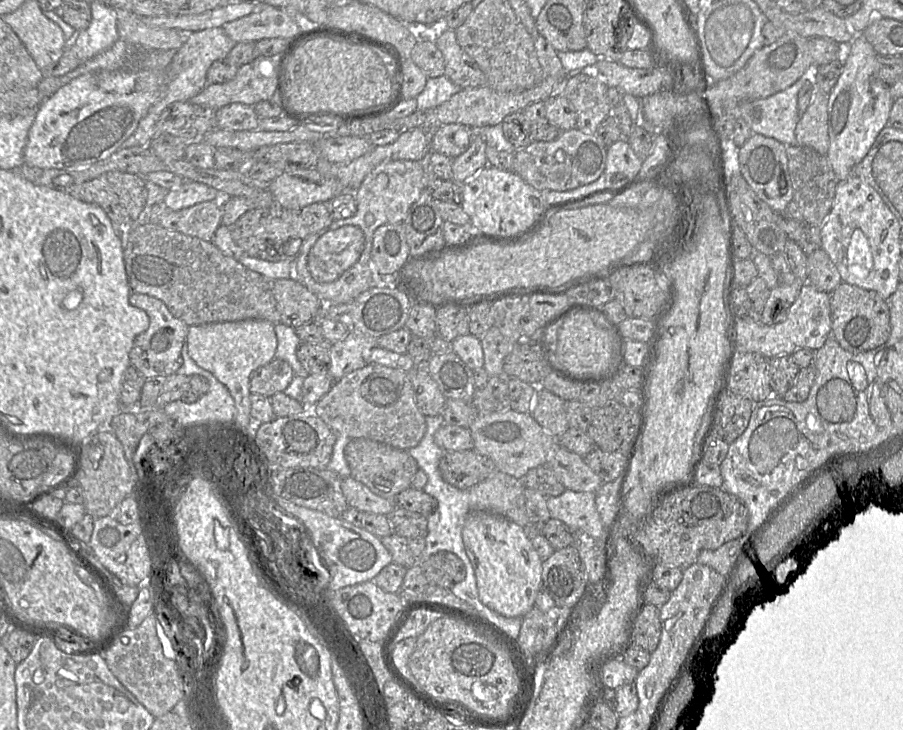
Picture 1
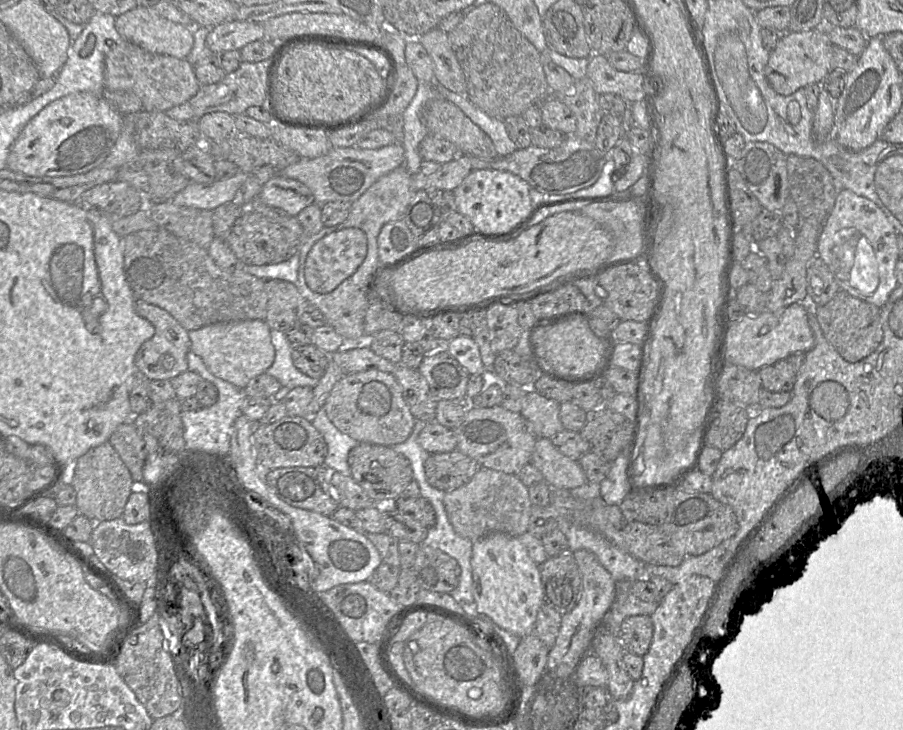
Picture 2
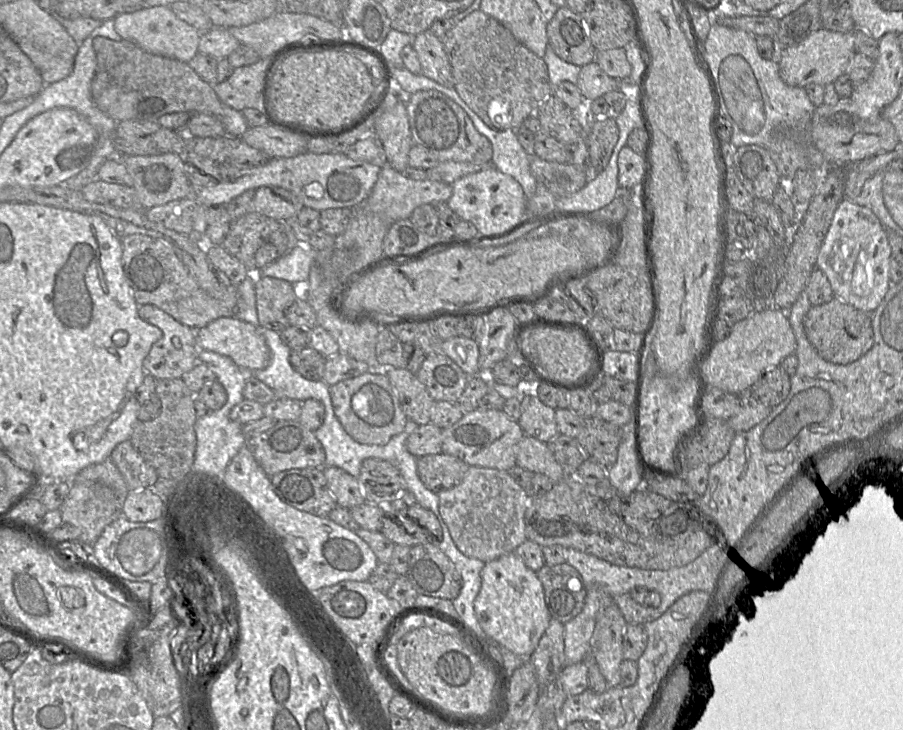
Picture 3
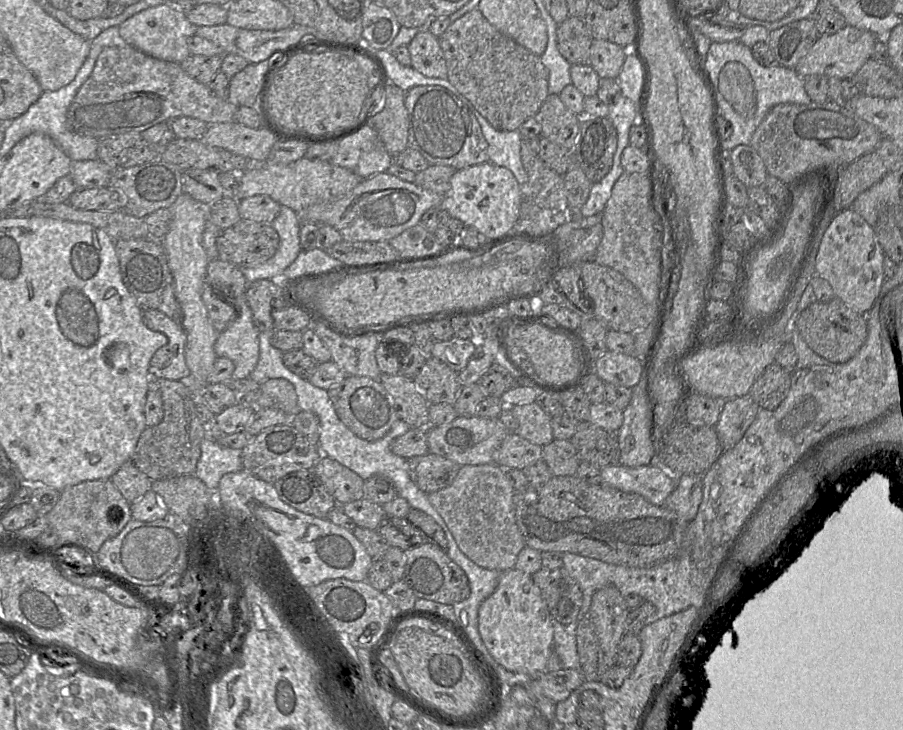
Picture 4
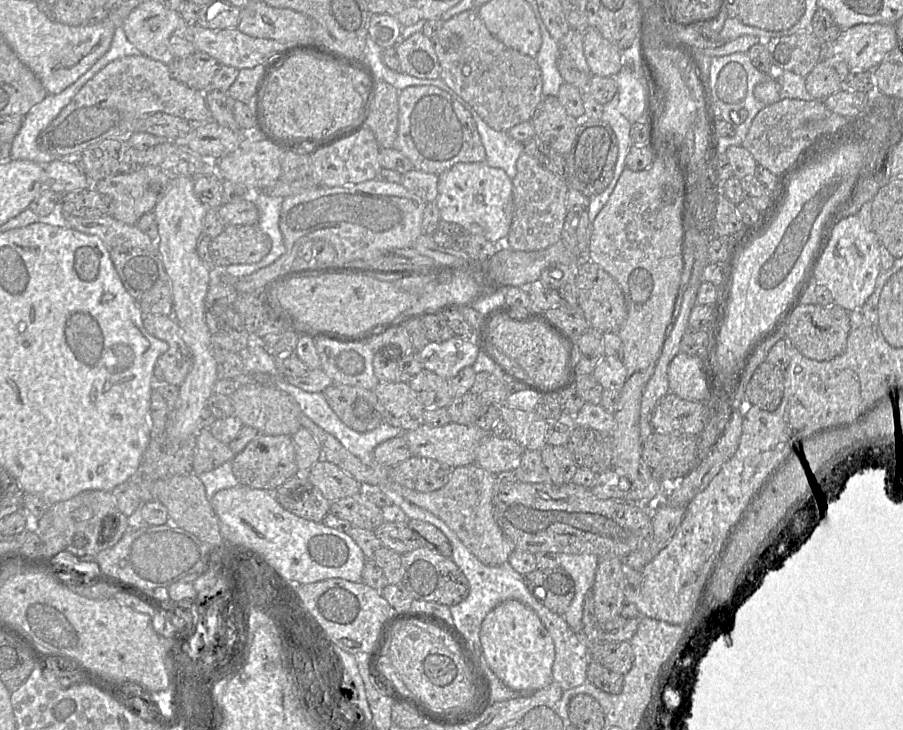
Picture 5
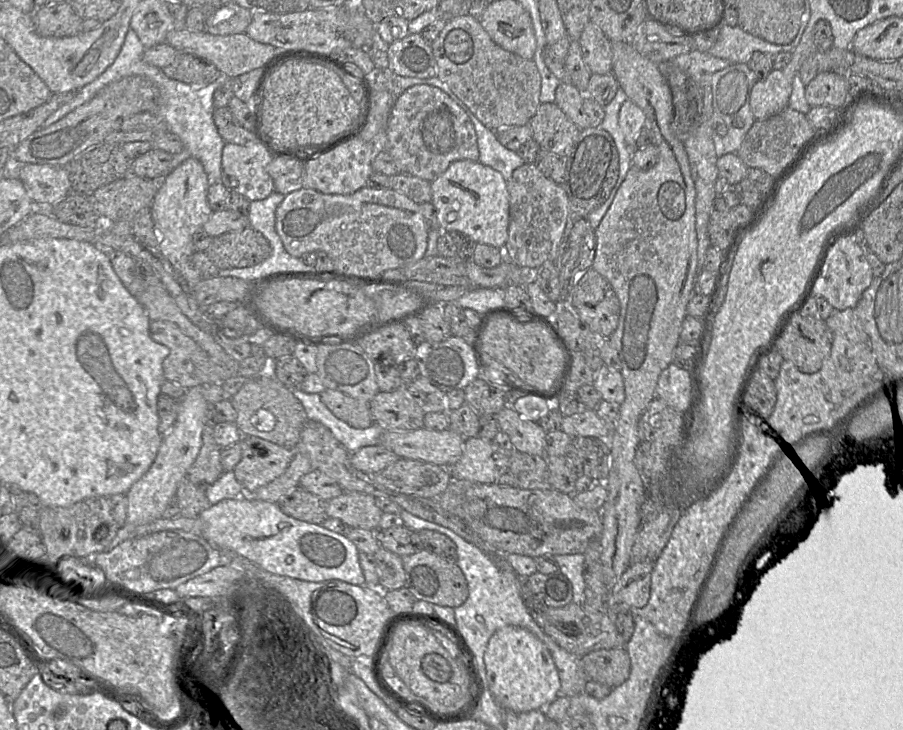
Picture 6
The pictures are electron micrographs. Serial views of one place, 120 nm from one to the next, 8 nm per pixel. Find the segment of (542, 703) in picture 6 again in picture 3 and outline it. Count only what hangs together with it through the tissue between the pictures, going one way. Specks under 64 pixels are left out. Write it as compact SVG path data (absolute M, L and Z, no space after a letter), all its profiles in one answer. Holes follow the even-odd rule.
M515 551L486 562L481 571L481 586L474 600L476 618L489 642L496 642L520 657L529 657L546 631L551 615L547 608L544 589L537 573L528 568Z

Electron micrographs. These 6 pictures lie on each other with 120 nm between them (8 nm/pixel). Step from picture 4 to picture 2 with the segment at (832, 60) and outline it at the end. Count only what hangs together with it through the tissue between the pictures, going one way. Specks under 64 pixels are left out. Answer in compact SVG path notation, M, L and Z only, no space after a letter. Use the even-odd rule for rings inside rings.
M812 29L802 32L785 32L780 33L780 37L775 48L770 51L769 60L764 69L764 74L767 82L773 88L773 90L783 96L793 94L799 88L805 88L813 83L822 83L828 73L833 70L831 68L831 59L833 52L833 43L828 36L821 31Z

